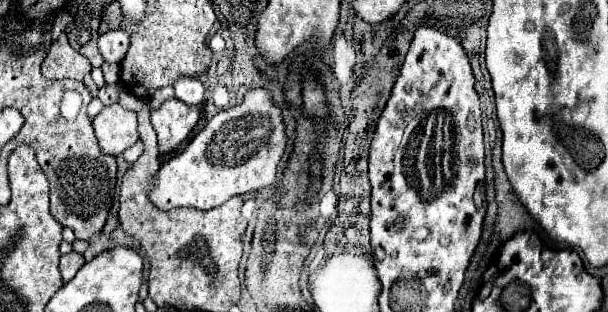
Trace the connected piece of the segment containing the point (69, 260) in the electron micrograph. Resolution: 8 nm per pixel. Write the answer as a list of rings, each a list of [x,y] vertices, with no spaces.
[[[69,252],[69,254],[61,256],[61,264],[59,264],[59,268],[61,268],[61,278],[63,278],[63,282],[69,282],[69,280],[77,274],[77,270],[79,270],[83,264],[85,264],[83,254]]]

